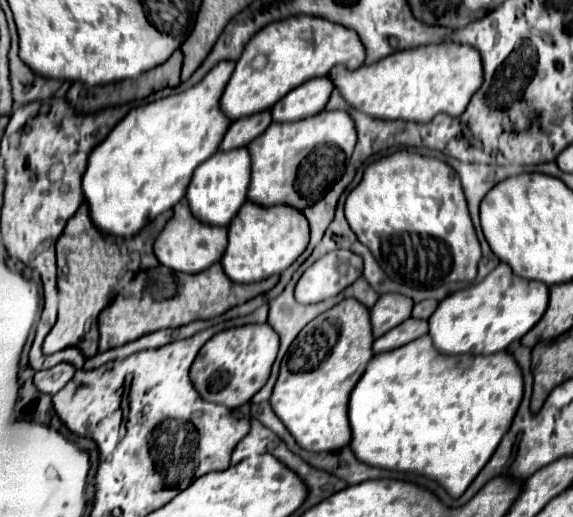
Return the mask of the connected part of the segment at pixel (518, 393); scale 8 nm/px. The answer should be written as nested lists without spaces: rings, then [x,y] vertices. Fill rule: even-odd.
[[[426,334],[412,344],[376,354],[370,360],[364,376],[350,394],[350,448],[368,466],[426,476],[438,482],[452,498],[460,498],[510,428],[522,400],[522,390],[522,370],[512,354],[444,356],[432,346],[432,338]]]

